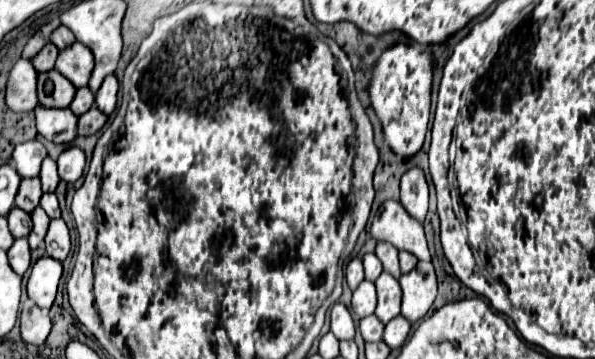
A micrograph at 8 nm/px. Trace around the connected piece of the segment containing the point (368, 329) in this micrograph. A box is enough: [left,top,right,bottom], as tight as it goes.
[359,316,383,342]

